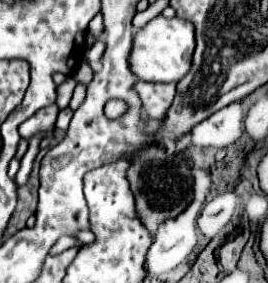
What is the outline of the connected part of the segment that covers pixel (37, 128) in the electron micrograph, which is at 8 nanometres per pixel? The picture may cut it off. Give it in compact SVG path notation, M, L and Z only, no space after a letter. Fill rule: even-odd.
M53 104L49 108L43 108L41 112L35 112L33 118L25 120L23 126L19 126L21 138L31 140L35 134L53 134L55 132L55 122L59 116L59 108Z

